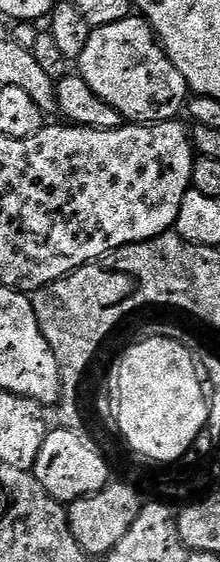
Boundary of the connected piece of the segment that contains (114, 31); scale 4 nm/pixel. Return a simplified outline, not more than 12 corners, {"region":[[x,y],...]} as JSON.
{"region":[[143,17],[94,27],[78,74],[132,125],[188,82]]}

